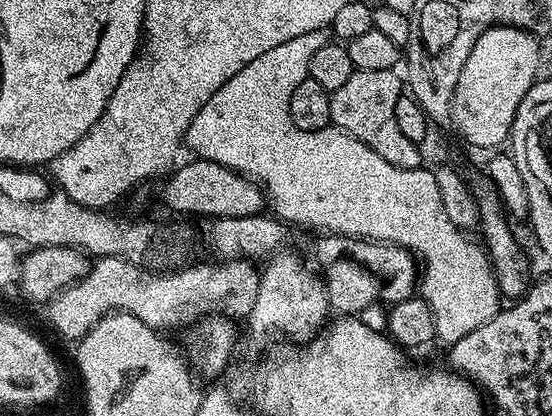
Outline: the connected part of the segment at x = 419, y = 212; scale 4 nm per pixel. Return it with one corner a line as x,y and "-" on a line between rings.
329,29
304,32
304,36
284,40
284,44
276,44
276,48
264,52
264,56
256,56
252,64
244,64
244,68
240,68
240,72
236,72
236,76
232,76
232,80
220,87
208,104
196,112
186,133
185,145
191,146
201,161
215,162
254,179
264,188
269,205
274,205
273,213
283,223
311,226
330,236
392,242
409,250
420,263
420,297
426,301
428,308
432,308
437,341
452,344
468,336
468,332
480,328
480,324
488,324
488,320
498,314
500,295
486,250
477,241
469,242
465,233
446,234
450,222
441,204
433,169
396,168
333,124
320,132
300,132
300,128
292,124
292,92
296,84
308,76
312,52
316,52
316,48
324,48
324,44
331,40

